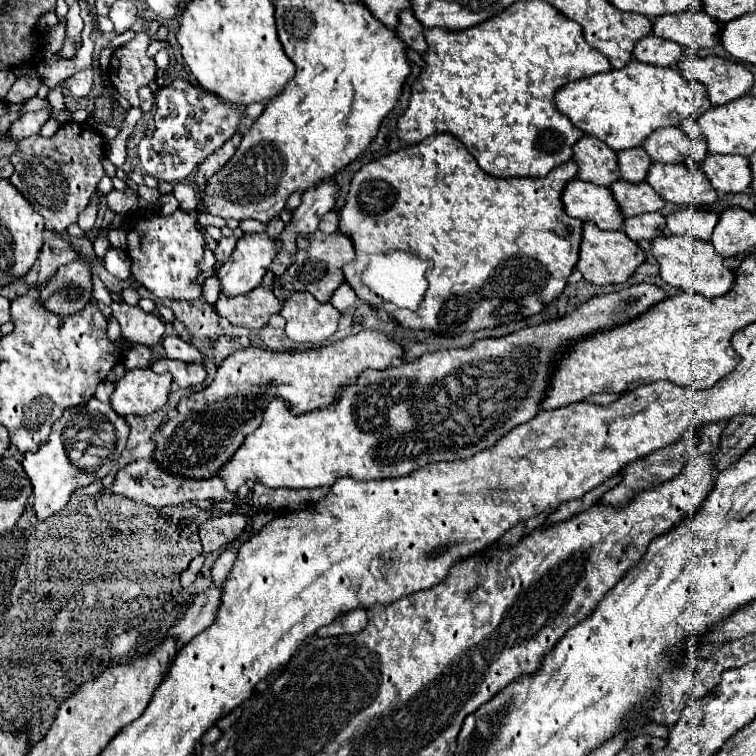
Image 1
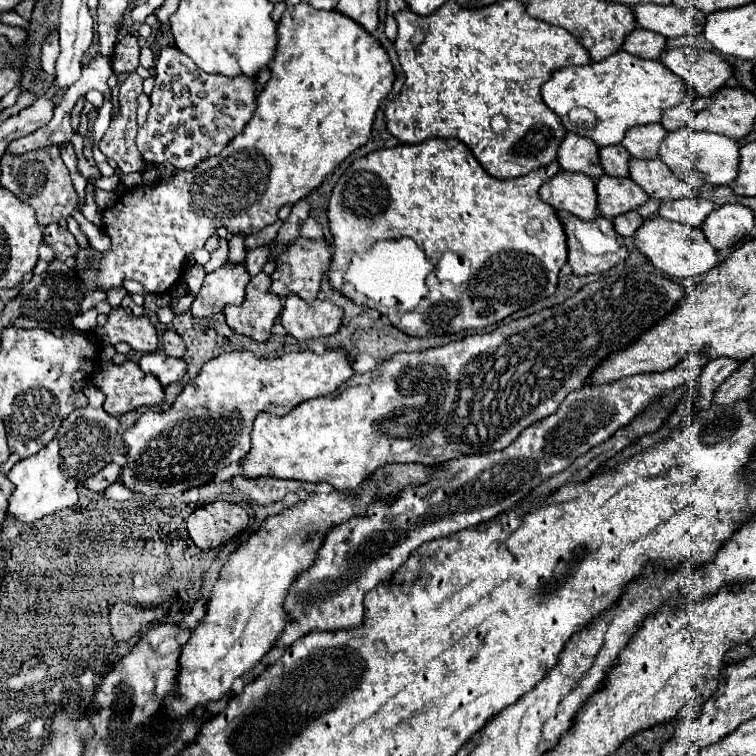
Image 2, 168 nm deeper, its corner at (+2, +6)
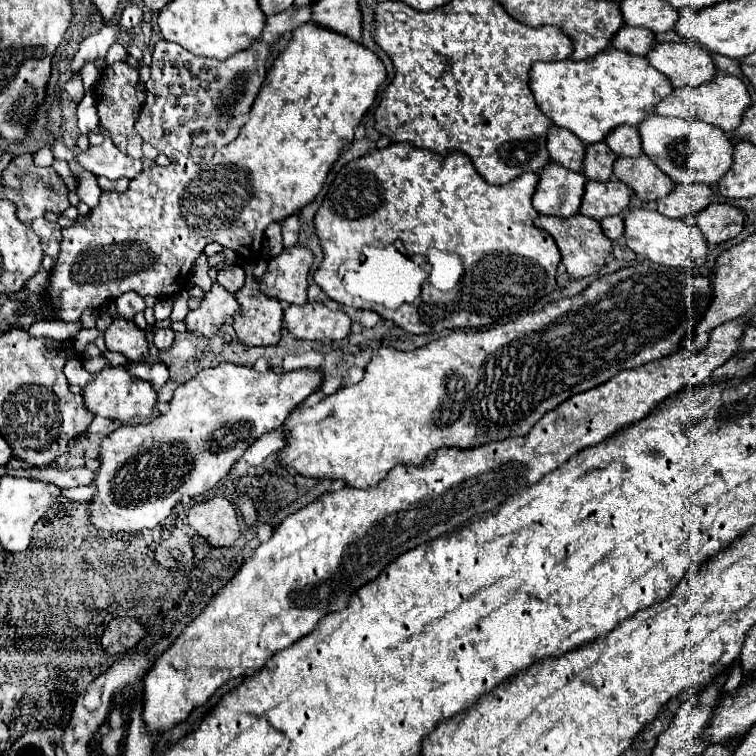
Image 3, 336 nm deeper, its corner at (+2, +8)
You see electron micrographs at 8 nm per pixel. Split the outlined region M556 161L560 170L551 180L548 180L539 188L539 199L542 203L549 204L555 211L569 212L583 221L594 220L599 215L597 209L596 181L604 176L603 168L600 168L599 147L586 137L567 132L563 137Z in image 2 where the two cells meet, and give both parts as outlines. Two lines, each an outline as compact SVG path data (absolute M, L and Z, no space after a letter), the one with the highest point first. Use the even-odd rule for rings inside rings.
M567 132L563 137L556 161L563 171L584 174L594 181L604 176L597 144L573 132Z
M560 170L551 180L539 188L539 199L542 203L549 204L555 211L569 212L583 221L594 220L599 215L597 209L596 181L580 173L571 173Z

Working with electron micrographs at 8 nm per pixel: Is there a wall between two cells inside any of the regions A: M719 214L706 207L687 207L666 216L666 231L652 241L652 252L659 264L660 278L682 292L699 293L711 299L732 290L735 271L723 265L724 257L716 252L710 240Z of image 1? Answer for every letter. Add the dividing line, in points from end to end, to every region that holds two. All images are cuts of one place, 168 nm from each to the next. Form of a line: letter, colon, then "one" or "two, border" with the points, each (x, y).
A: two, border (665, 234), (692, 236), (709, 241)

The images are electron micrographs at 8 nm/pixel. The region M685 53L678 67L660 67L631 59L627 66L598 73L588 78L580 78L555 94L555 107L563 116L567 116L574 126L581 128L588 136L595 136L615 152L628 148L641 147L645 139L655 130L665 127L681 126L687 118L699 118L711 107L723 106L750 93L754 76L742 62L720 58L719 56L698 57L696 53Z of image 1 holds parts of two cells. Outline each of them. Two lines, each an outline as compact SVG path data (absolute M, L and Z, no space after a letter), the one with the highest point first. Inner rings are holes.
M685 53L678 68L689 81L706 86L712 107L723 106L750 93L754 76L742 62L719 56L698 57Z
M631 59L623 68L612 69L566 84L555 94L555 107L586 135L599 138L612 150L619 152L628 148L641 147L645 139L659 128L681 126L681 122L687 118L701 117L711 109L712 105L706 86L689 81L678 67L652 66L652 64Z

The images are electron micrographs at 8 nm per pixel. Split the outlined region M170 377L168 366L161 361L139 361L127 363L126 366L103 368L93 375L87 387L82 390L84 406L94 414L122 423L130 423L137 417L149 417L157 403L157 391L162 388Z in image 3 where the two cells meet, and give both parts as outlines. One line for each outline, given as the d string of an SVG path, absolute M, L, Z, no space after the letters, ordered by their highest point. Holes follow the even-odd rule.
M139 361L127 363L126 368L132 377L140 378L140 381L147 381L155 390L162 388L170 377L168 366L161 361Z
M115 366L103 368L93 375L87 387L82 389L84 406L94 414L122 423L130 423L137 417L149 417L157 403L157 391L150 382L140 381L140 378L132 377L126 366Z

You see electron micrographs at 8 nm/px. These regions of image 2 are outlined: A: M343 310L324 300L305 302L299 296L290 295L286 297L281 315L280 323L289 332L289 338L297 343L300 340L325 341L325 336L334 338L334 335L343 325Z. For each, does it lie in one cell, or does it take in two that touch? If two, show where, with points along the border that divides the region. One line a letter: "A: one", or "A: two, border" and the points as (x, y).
A: one

